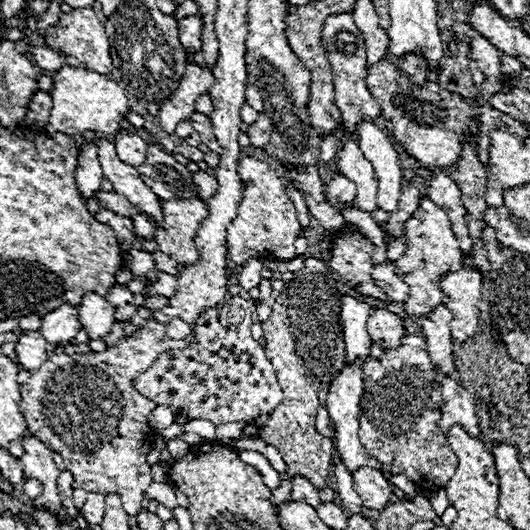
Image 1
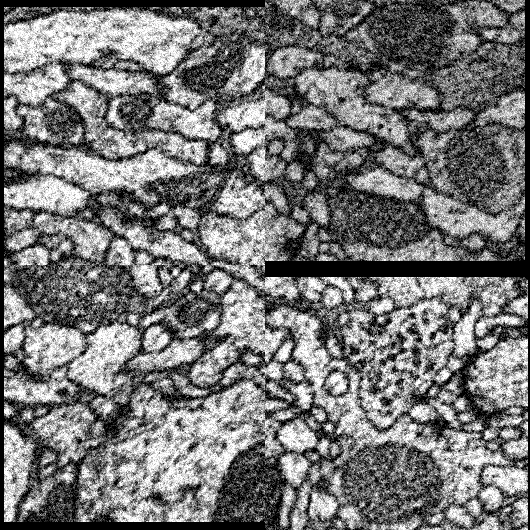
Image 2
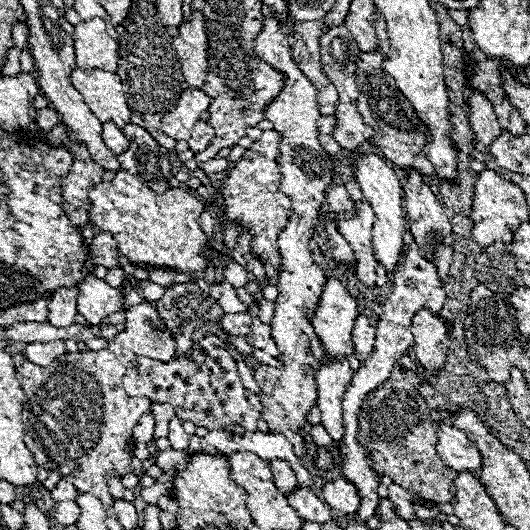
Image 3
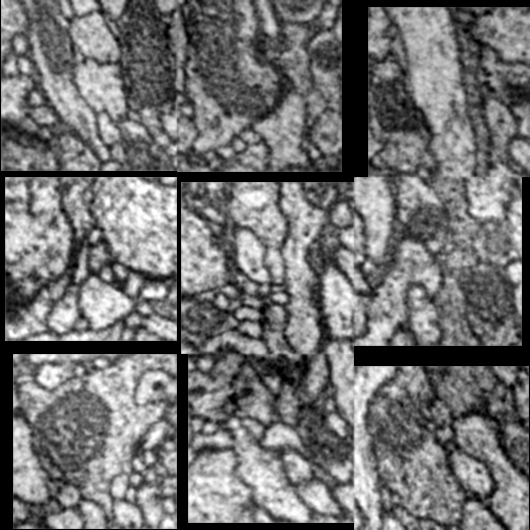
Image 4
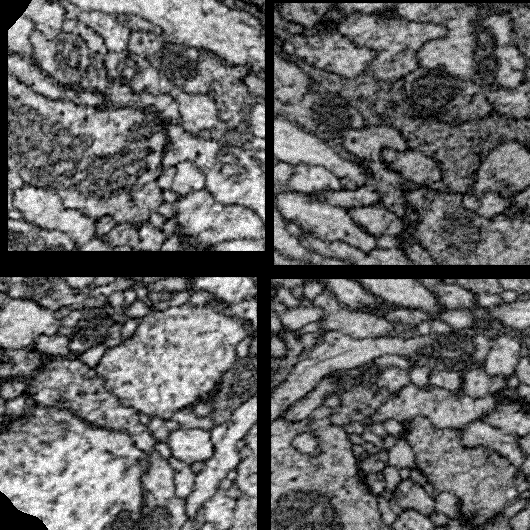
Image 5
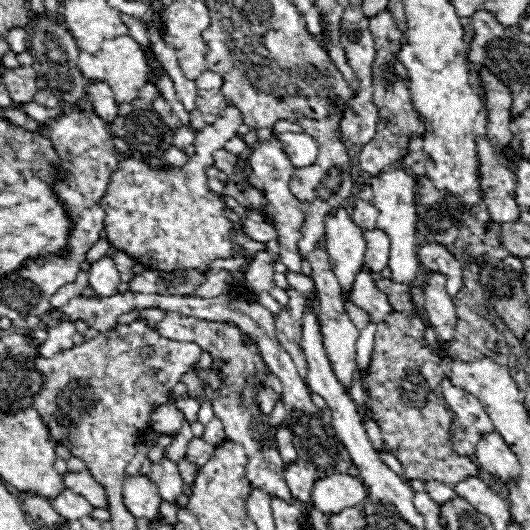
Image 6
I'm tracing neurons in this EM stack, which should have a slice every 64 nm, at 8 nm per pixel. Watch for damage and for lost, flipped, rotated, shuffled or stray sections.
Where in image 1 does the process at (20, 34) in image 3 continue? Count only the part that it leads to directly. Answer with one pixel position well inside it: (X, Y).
(12, 3)

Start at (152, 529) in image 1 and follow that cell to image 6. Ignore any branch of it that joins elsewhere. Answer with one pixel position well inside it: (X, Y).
(142, 496)

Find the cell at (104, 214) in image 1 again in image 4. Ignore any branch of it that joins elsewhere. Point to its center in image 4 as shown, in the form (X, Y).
(100, 255)

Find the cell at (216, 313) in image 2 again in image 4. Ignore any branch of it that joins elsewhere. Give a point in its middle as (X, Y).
(138, 153)

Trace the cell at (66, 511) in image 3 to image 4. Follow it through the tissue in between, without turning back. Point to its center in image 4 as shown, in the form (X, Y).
(69, 524)

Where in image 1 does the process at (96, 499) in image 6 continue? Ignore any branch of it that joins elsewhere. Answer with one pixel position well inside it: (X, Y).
(115, 523)

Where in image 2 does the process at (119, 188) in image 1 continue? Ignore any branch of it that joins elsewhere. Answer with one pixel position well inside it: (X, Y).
(180, 351)

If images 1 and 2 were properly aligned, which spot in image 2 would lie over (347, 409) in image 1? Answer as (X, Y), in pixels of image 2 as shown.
(468, 220)

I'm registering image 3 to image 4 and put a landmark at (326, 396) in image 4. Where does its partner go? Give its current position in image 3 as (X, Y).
(312, 406)

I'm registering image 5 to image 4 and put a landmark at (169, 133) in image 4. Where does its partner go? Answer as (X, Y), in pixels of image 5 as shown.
(97, 291)

